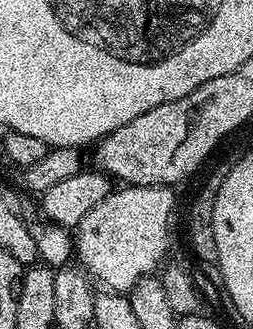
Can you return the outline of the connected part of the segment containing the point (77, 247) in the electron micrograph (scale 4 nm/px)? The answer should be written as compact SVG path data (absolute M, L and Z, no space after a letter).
M130 185L120 186L118 189L112 190L109 197L105 197L105 201L101 201L101 205L93 205L93 209L89 209L89 213L85 213L85 217L79 223L77 230L73 235L73 251L77 256L77 263L84 267L91 275L96 275L101 282L104 283L104 288L110 289L115 293L127 293L130 292L131 287L137 279L142 279L144 277L150 276L151 271L155 266L158 268L160 264L164 262L163 254L167 251L167 222L171 219L171 210L175 207L175 195L170 186L165 187L133 187Z

